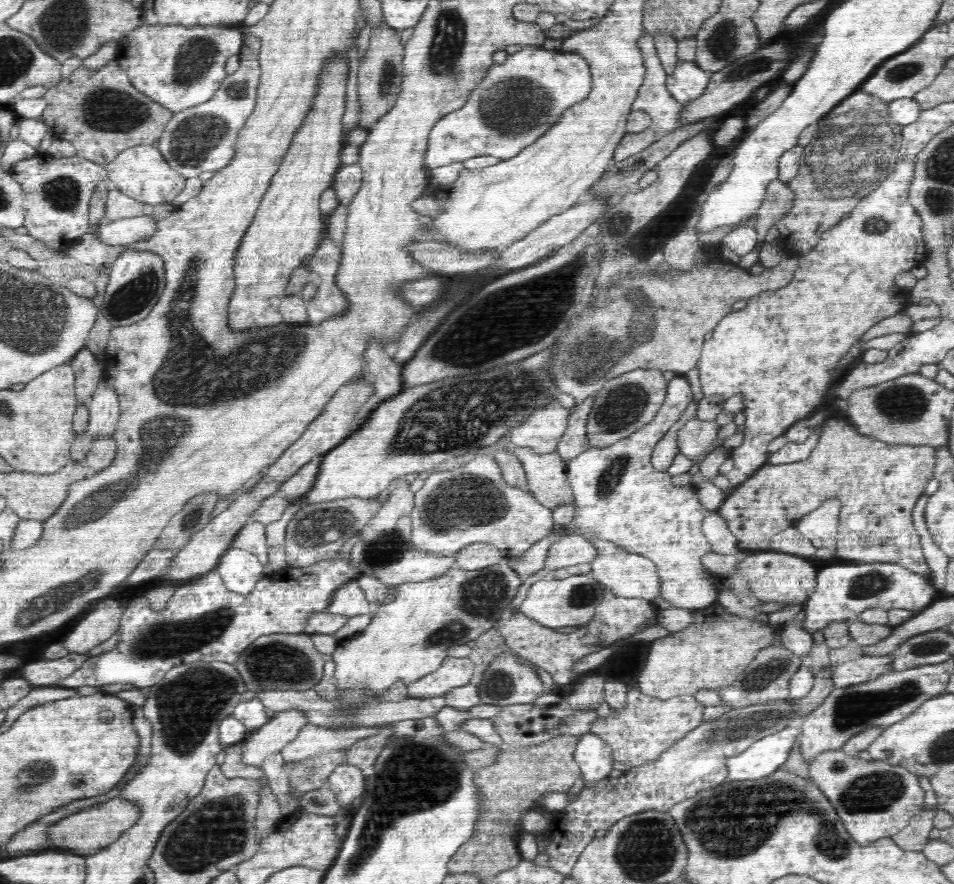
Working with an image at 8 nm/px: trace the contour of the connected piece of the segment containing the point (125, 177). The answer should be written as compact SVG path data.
M156 144L127 148L104 167L112 187L120 189L134 200L143 202L147 207L170 204L184 190L187 179L168 164Z

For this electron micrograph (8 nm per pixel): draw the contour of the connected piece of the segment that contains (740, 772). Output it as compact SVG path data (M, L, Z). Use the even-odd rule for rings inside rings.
M786 726L780 732L772 733L770 736L764 736L764 738L757 740L750 748L727 761L729 780L758 780L776 772L788 760L788 756L790 756L790 752L792 752L792 748L794 748L800 735L801 729Z

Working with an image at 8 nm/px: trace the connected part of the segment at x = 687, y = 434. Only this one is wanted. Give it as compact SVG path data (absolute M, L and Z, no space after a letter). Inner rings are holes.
M694 418L690 420L679 431L678 447L679 454L686 456L694 462L688 470L690 474L700 473L700 463L706 455L720 447L717 441L717 434L721 429L716 420L705 422Z

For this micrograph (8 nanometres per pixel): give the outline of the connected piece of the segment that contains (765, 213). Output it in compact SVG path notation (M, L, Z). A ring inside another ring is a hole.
M779 178L772 180L766 188L766 198L762 202L757 215L755 216L755 223L753 224L756 230L756 239L758 244L756 248L760 251L762 245L766 242L764 237L766 232L778 221L784 218L786 212L790 212L792 204L794 204L796 193L788 187L787 183L782 182Z

